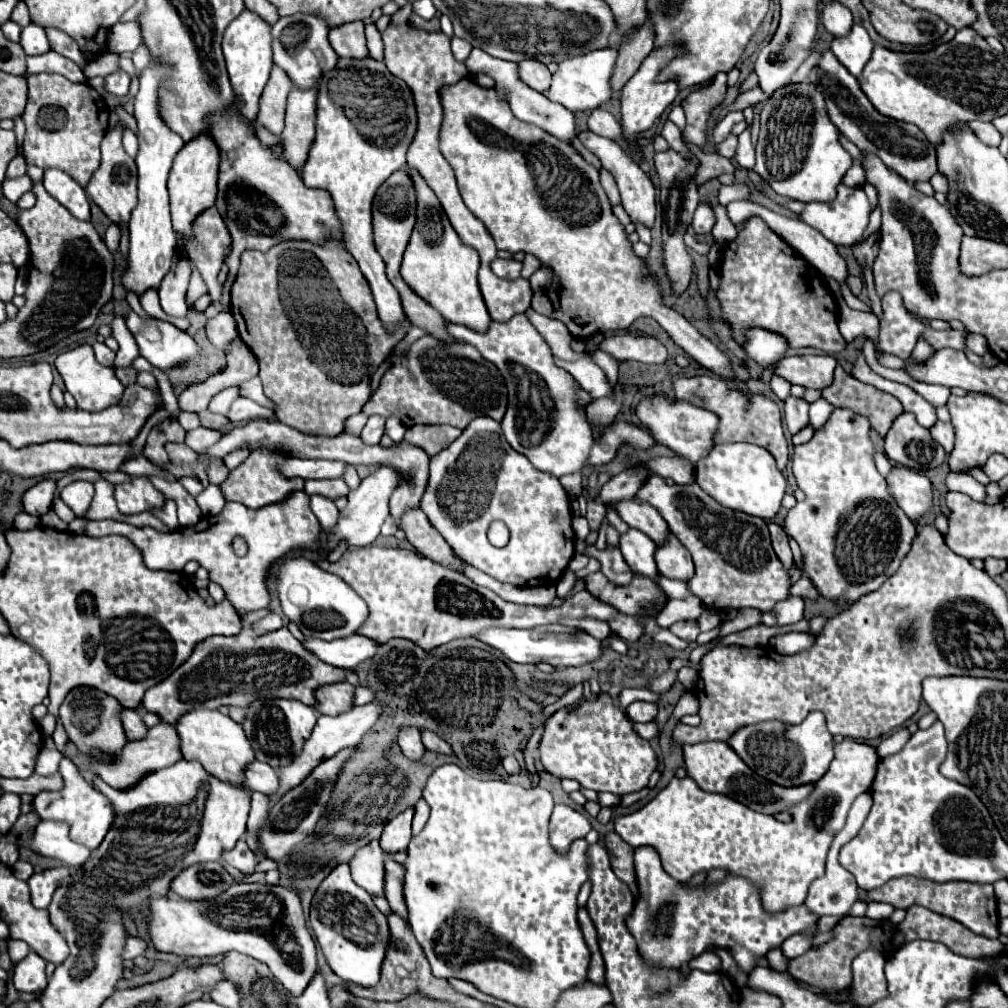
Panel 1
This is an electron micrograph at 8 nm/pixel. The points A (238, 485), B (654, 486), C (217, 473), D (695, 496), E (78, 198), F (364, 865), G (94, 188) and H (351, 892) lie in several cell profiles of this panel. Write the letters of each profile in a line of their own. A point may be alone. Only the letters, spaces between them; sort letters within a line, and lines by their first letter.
A
B D
C
E
F
G
H

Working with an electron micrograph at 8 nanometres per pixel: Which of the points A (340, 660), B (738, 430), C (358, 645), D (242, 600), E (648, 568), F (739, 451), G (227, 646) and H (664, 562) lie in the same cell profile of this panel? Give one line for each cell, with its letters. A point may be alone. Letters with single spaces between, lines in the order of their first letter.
A C
B
D
E
F
G
H

